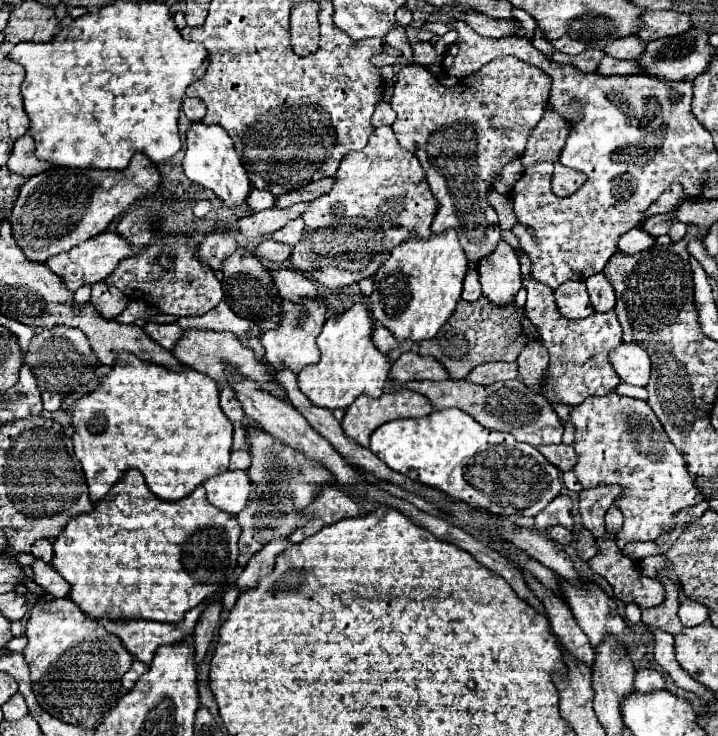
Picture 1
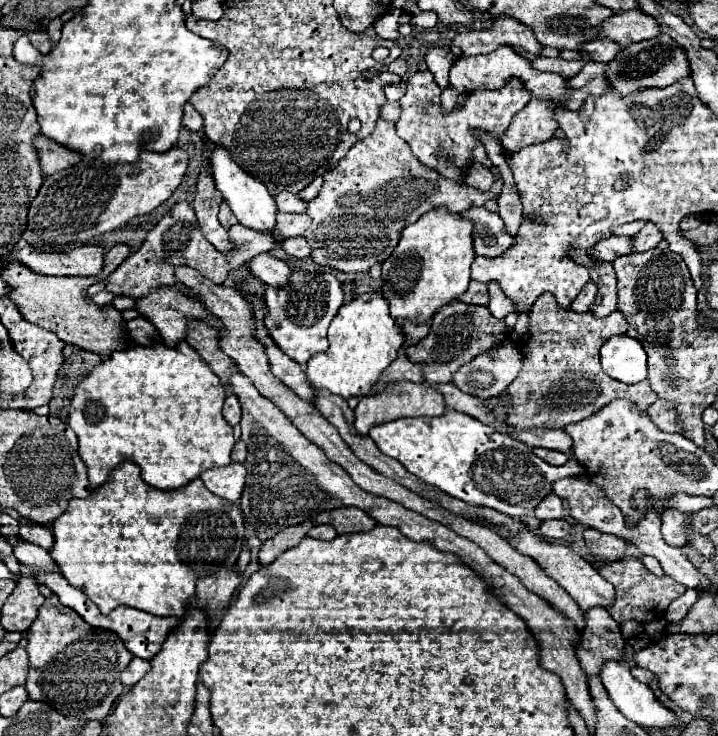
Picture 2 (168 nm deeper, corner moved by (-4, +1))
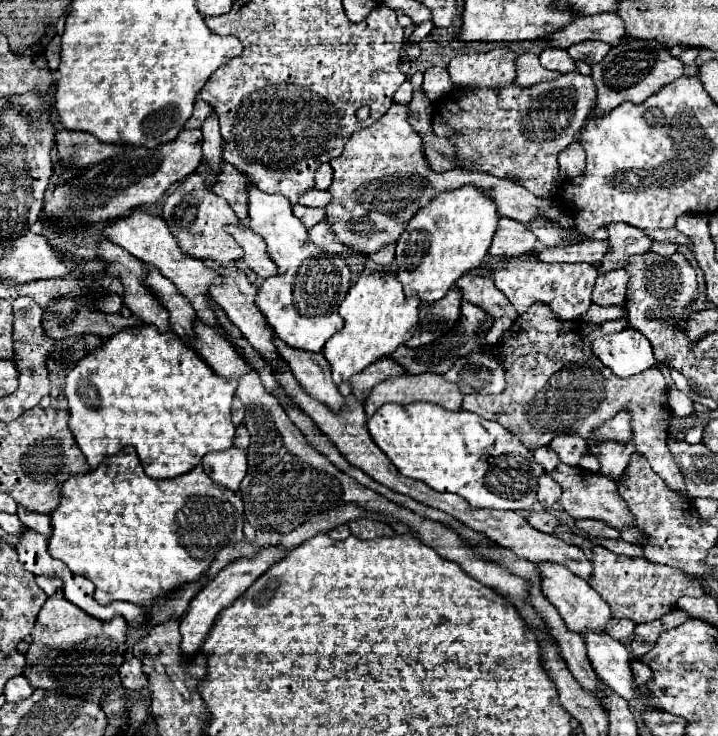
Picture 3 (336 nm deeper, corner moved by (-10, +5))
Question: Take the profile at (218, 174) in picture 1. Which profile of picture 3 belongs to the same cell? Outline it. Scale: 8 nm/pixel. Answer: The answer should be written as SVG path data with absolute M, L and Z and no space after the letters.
M250 186L248 194L248 226L264 238L268 256L278 268L276 276L260 282L256 306L266 316L276 336L288 346L306 352L320 352L328 338L344 326L338 306L350 288L350 268L340 254L328 254L308 240L308 228L292 214L290 202L284 196L264 194L256 186Z

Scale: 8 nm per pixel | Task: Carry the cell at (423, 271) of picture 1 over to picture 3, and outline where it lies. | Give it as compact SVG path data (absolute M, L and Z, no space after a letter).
M462 186L450 192L440 192L434 196L424 208L420 208L414 218L408 222L404 234L398 238L396 244L396 276L404 286L406 296L420 296L424 302L436 302L446 296L446 292L454 286L454 282L468 274L470 268L478 266L488 256L488 248L492 244L494 232L498 228L498 208L494 206L494 200L486 194L486 190L480 190L476 186Z

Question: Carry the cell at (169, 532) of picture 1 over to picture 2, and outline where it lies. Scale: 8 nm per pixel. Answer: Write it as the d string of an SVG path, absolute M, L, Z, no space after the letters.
M130 460L122 462L120 466L116 466L116 470L112 472L110 480L104 486L96 488L92 492L92 496L70 500L68 510L60 518L56 518L52 526L54 526L54 548L50 550L52 560L60 566L60 572L64 574L64 578L74 588L84 590L84 594L100 608L102 614L108 614L116 606L130 606L130 608L138 608L138 610L144 610L144 612L154 614L154 616L176 616L176 618L182 618L188 612L190 600L196 596L196 582L200 578L212 576L220 568L234 570L236 560L238 560L238 554L240 554L242 544L244 544L244 516L242 516L238 504L224 502L224 498L218 498L216 494L212 494L210 490L206 490L206 486L204 486L204 482L200 478L196 478L188 486L182 486L180 490L172 490L172 492L170 490L166 490L166 492L164 490L156 490L156 488L148 486L140 478L140 466L134 464L134 462L130 462Z

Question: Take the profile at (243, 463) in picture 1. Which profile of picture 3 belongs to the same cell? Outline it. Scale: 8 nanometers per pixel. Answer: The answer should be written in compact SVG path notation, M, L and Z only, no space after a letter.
M240 424L240 426L236 428L234 446L236 446L236 448L242 448L242 450L250 446L250 434L248 434L248 430L246 430L246 426L244 426L244 424Z

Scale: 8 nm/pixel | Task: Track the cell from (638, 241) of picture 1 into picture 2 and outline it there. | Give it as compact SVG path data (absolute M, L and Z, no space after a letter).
M610 236L610 238L600 240L590 250L590 256L598 258L598 260L604 260L604 262L612 262L614 258L618 258L622 254L630 254L632 246L634 246L634 242L632 242L630 236Z

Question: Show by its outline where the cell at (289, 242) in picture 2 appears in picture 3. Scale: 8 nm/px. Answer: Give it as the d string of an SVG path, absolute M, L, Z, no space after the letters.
M320 222L320 224L316 224L314 228L310 228L310 240L312 240L314 244L322 246L322 248L328 250L328 252L350 254L350 246L340 244L340 242L334 238L334 234L332 234L332 230L330 230L330 226L328 226L326 222Z

